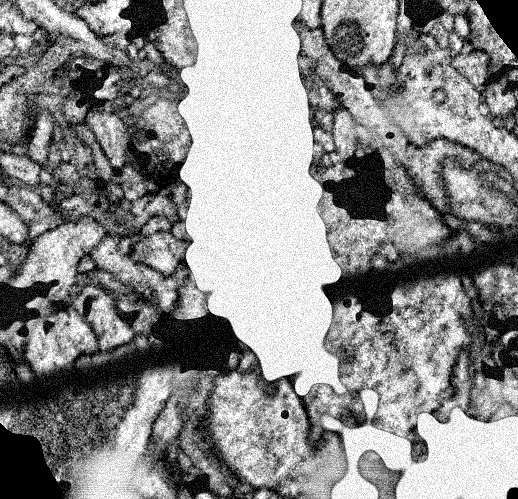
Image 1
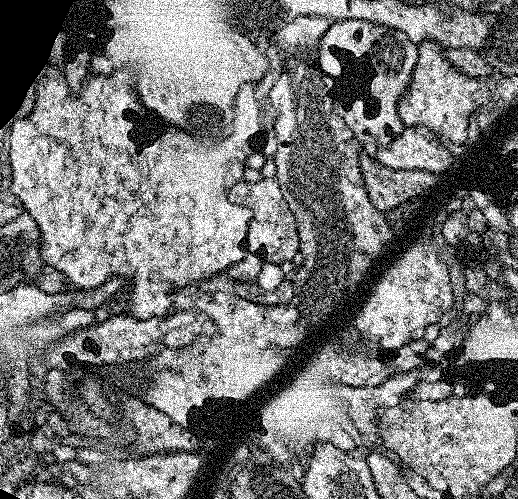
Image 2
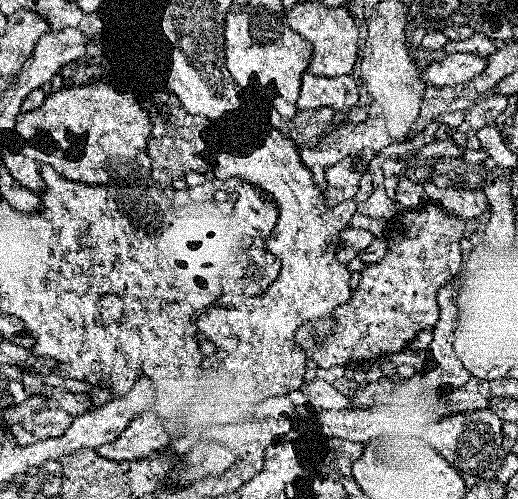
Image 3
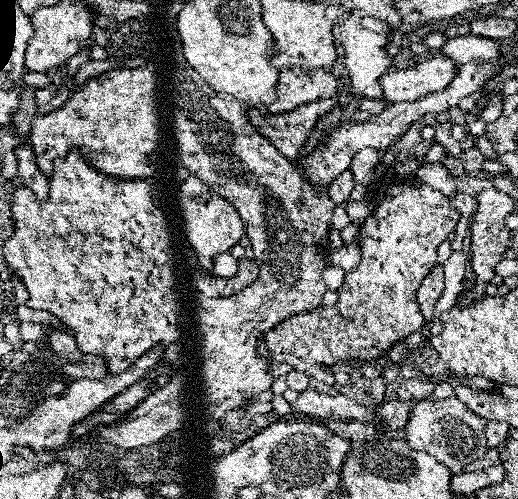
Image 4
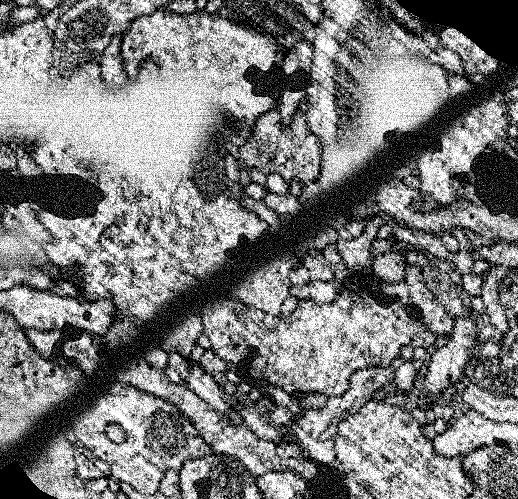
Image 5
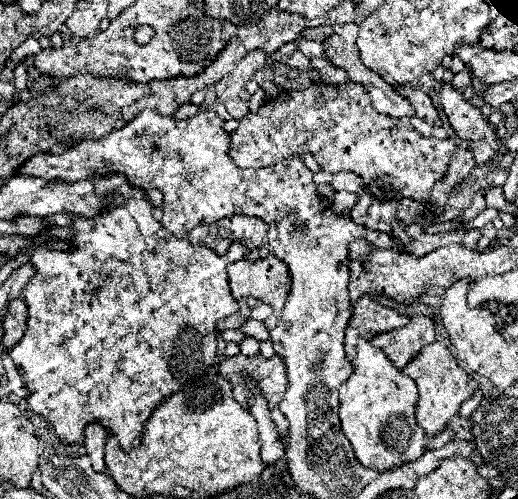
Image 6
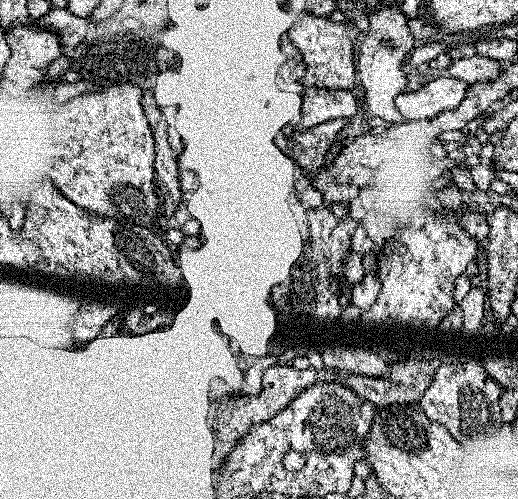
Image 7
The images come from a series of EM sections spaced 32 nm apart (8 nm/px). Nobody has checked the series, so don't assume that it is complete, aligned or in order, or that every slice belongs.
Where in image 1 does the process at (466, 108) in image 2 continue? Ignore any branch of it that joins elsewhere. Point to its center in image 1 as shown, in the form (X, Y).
(50, 348)

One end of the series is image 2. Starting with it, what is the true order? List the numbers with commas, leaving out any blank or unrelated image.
2, 4, 7, 6, 5, 3, 1

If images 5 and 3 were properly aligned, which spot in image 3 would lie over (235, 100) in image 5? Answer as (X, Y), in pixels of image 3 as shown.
(125, 140)

